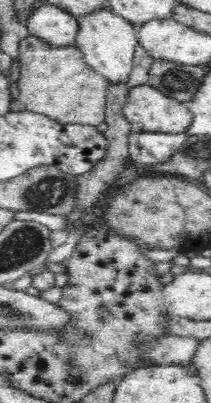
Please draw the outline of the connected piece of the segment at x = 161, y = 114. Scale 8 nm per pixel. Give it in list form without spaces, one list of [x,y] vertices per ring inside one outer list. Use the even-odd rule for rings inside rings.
[[[149,83],[130,88],[121,110],[135,133],[182,133],[193,120],[187,103],[165,96]]]

